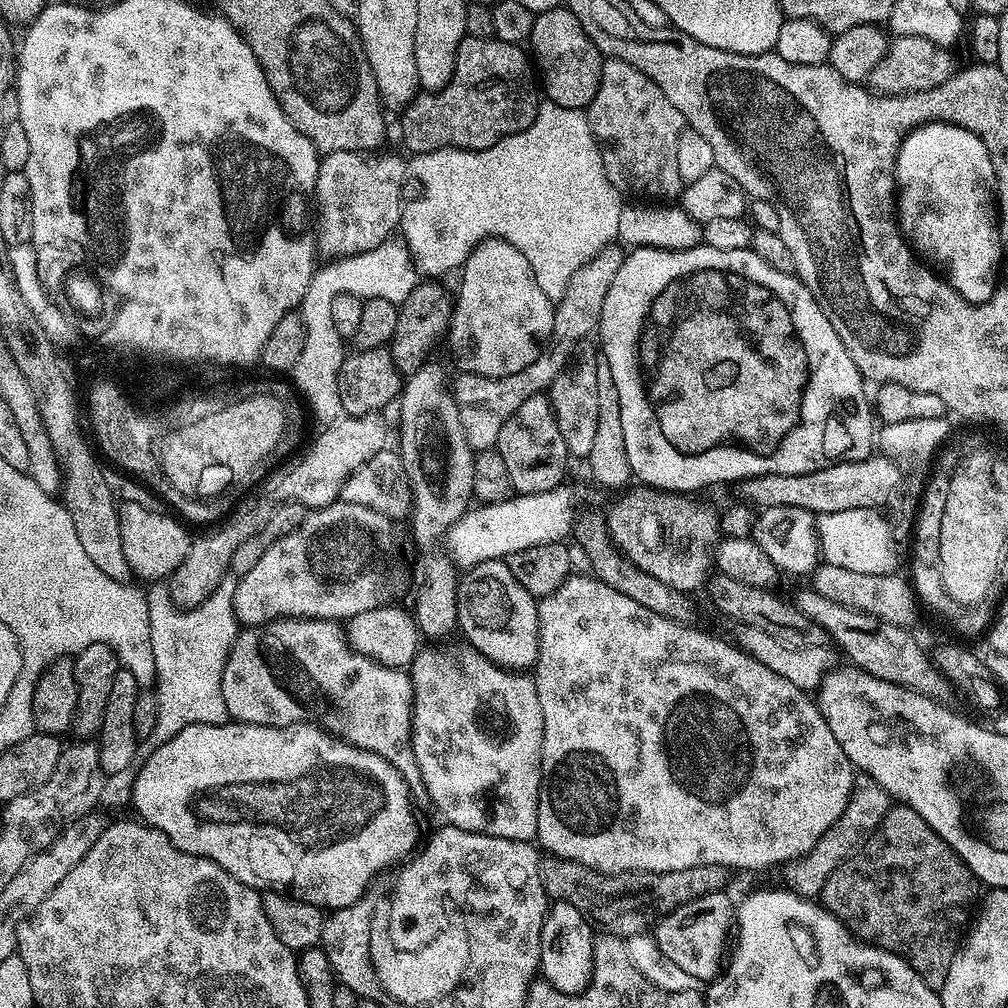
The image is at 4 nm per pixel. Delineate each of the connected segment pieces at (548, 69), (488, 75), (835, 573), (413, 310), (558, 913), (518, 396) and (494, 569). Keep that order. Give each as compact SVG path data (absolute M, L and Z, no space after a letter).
M561 4L537 13L528 44L532 46L530 50L540 73L545 97L564 109L585 109L600 85L604 57L573 12Z
M465 36L464 41L458 46L454 74L446 87L440 92L421 91L408 103L408 107L403 109L399 117L400 136L409 148L409 153L433 152L443 148L482 150L497 144L503 136L512 136L515 132L530 127L540 109L542 92L538 87L538 76L534 71L533 61L527 51L523 52L524 50L521 45L502 42L495 38Z
M824 562L813 572L812 579L814 579L813 591L822 594L828 601L838 602L839 605L853 608L857 612L864 612L879 620L908 626L916 616L918 601L915 591L911 583L905 577L903 580L896 572L863 574Z
M428 278L418 282L414 290L405 300L398 305L398 326L394 326L394 334L390 341L392 357L396 359L396 368L402 374L416 372L429 363L432 351L440 344L440 339L449 335L452 327L452 310L454 307L454 296L450 291L443 288L443 283Z
M562 900L555 901L549 907L542 926L539 975L547 980L550 986L554 986L554 990L576 996L590 986L593 962L593 927L574 906L568 905Z
M605 246L576 271L562 298L555 301L554 326L546 347L538 354L538 358L534 358L534 362L530 362L530 366L526 366L526 370L518 370L518 374L502 378L469 372L460 372L457 375L456 384L454 383L456 405L462 418L466 442L473 450L495 448L498 434L502 426L506 426L506 418L510 418L510 414L514 414L514 410L518 410L518 406L522 406L526 398L547 393L554 378L558 378L558 374L562 374L562 370L568 365L576 345L587 337L584 335L597 331L606 290L610 290L610 282L614 282L614 274L618 274L618 266L622 266L625 255L623 247Z
M487 560L467 569L456 585L456 605L456 622L459 631L464 631L463 639L487 660L512 670L526 670L535 665L540 649L538 600L510 574L504 560Z

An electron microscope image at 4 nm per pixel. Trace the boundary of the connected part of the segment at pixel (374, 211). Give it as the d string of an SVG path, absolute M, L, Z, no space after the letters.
M338 150L321 159L314 193L314 235L316 251L325 261L341 260L374 250L374 246L382 246L382 242L389 240L399 229L400 201L404 198L404 175L408 166L405 157L376 155L380 154Z

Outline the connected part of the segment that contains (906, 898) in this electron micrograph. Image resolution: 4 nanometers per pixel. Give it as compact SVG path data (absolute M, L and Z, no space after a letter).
M897 803L889 808L884 820L881 821L877 830L863 841L862 847L853 852L848 859L840 861L840 865L834 870L834 874L830 874L830 878L826 878L826 886L820 891L819 899L822 901L824 909L839 918L852 931L852 935L857 940L865 944L875 944L877 948L884 948L888 952L893 952L895 956L904 957L909 966L916 971L918 978L922 978L922 982L926 982L926 986L939 990L946 982L946 973L950 970L950 962L961 943L962 933L969 923L968 904L974 903L973 905L975 905L977 903L976 888L978 889L978 881L975 874L970 870L970 866L966 866L962 857L931 828L926 822L926 818L922 818L922 814L918 814L907 804Z

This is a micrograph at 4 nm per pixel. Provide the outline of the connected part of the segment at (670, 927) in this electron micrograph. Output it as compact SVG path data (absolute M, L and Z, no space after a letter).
M723 890L695 898L657 920L654 925L654 937L662 954L700 982L711 982L721 975L726 960L724 943L728 940L728 931L734 928L734 900L732 904L727 894Z

